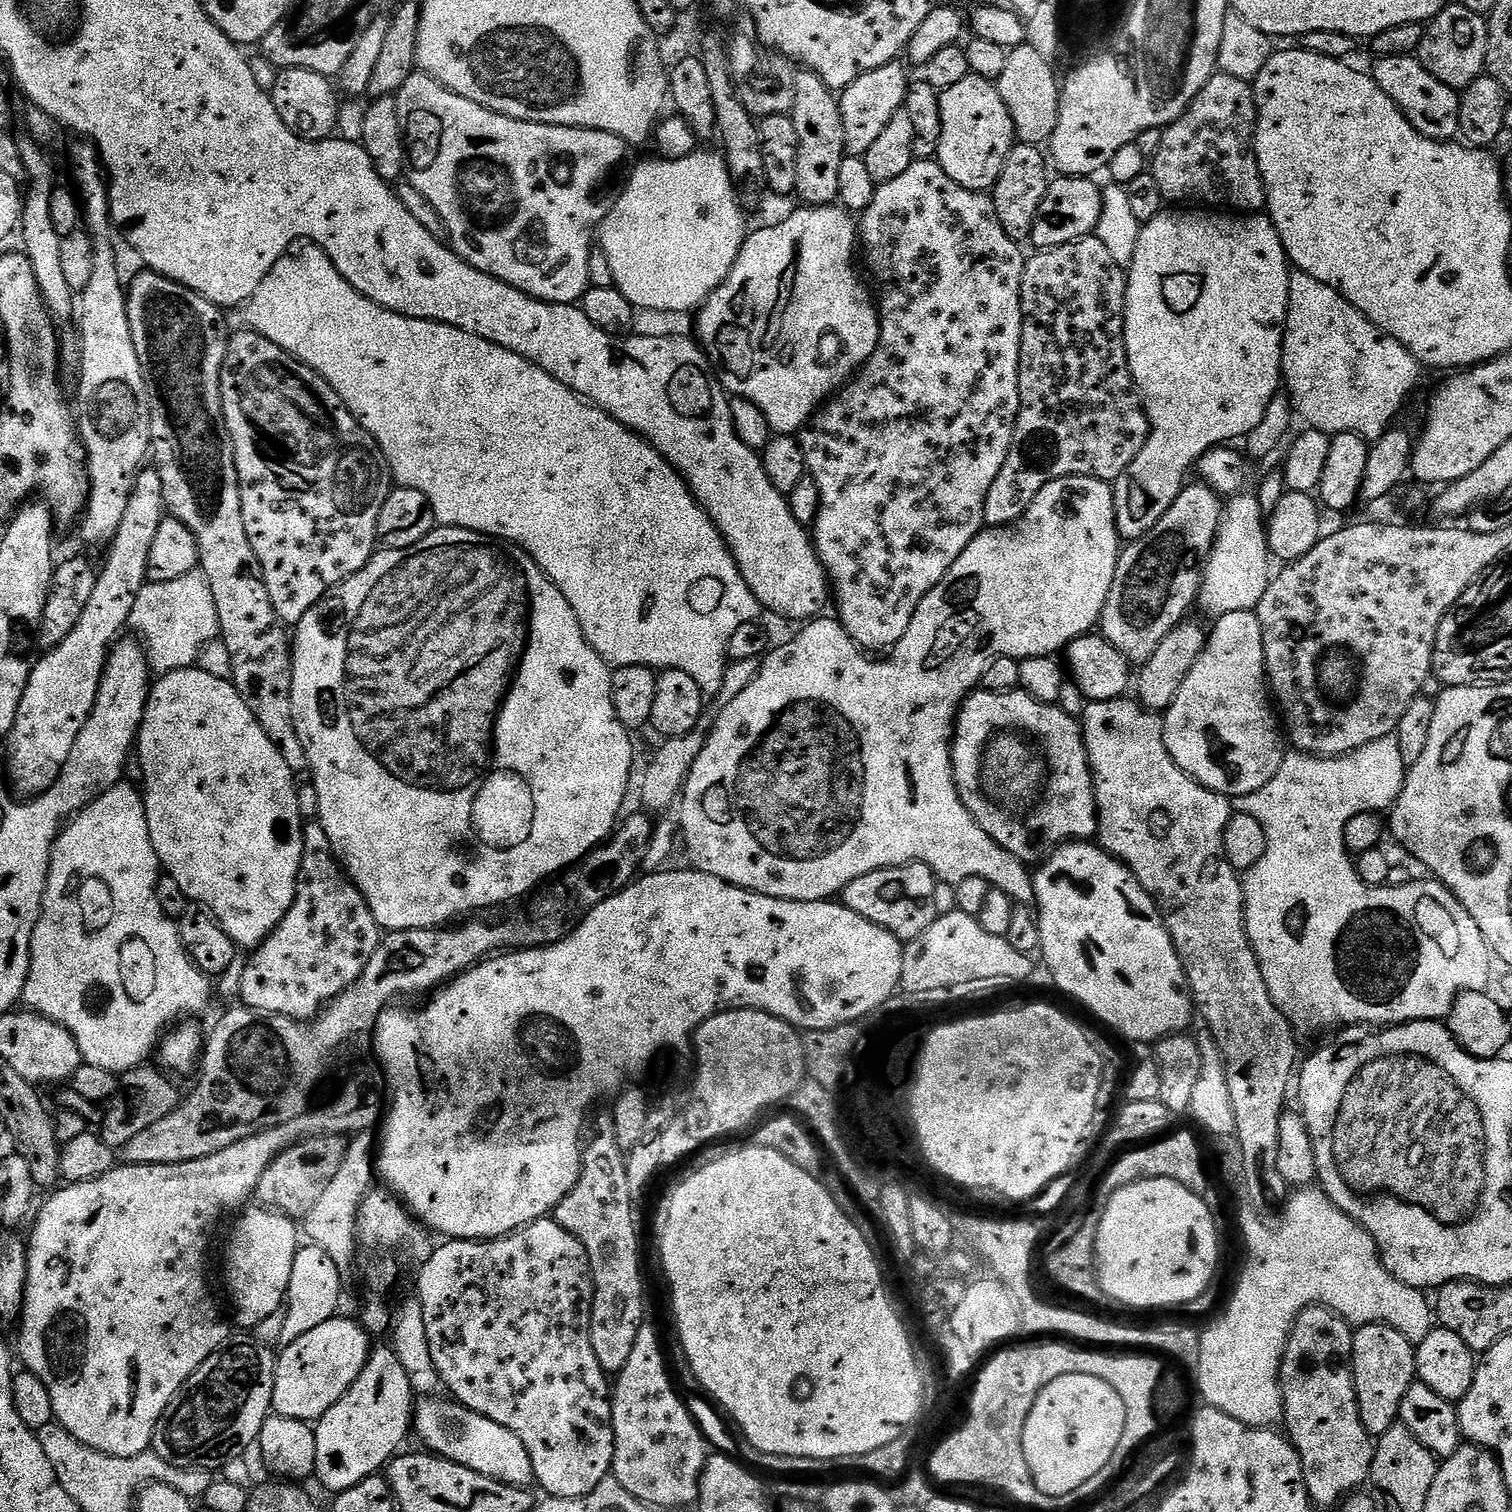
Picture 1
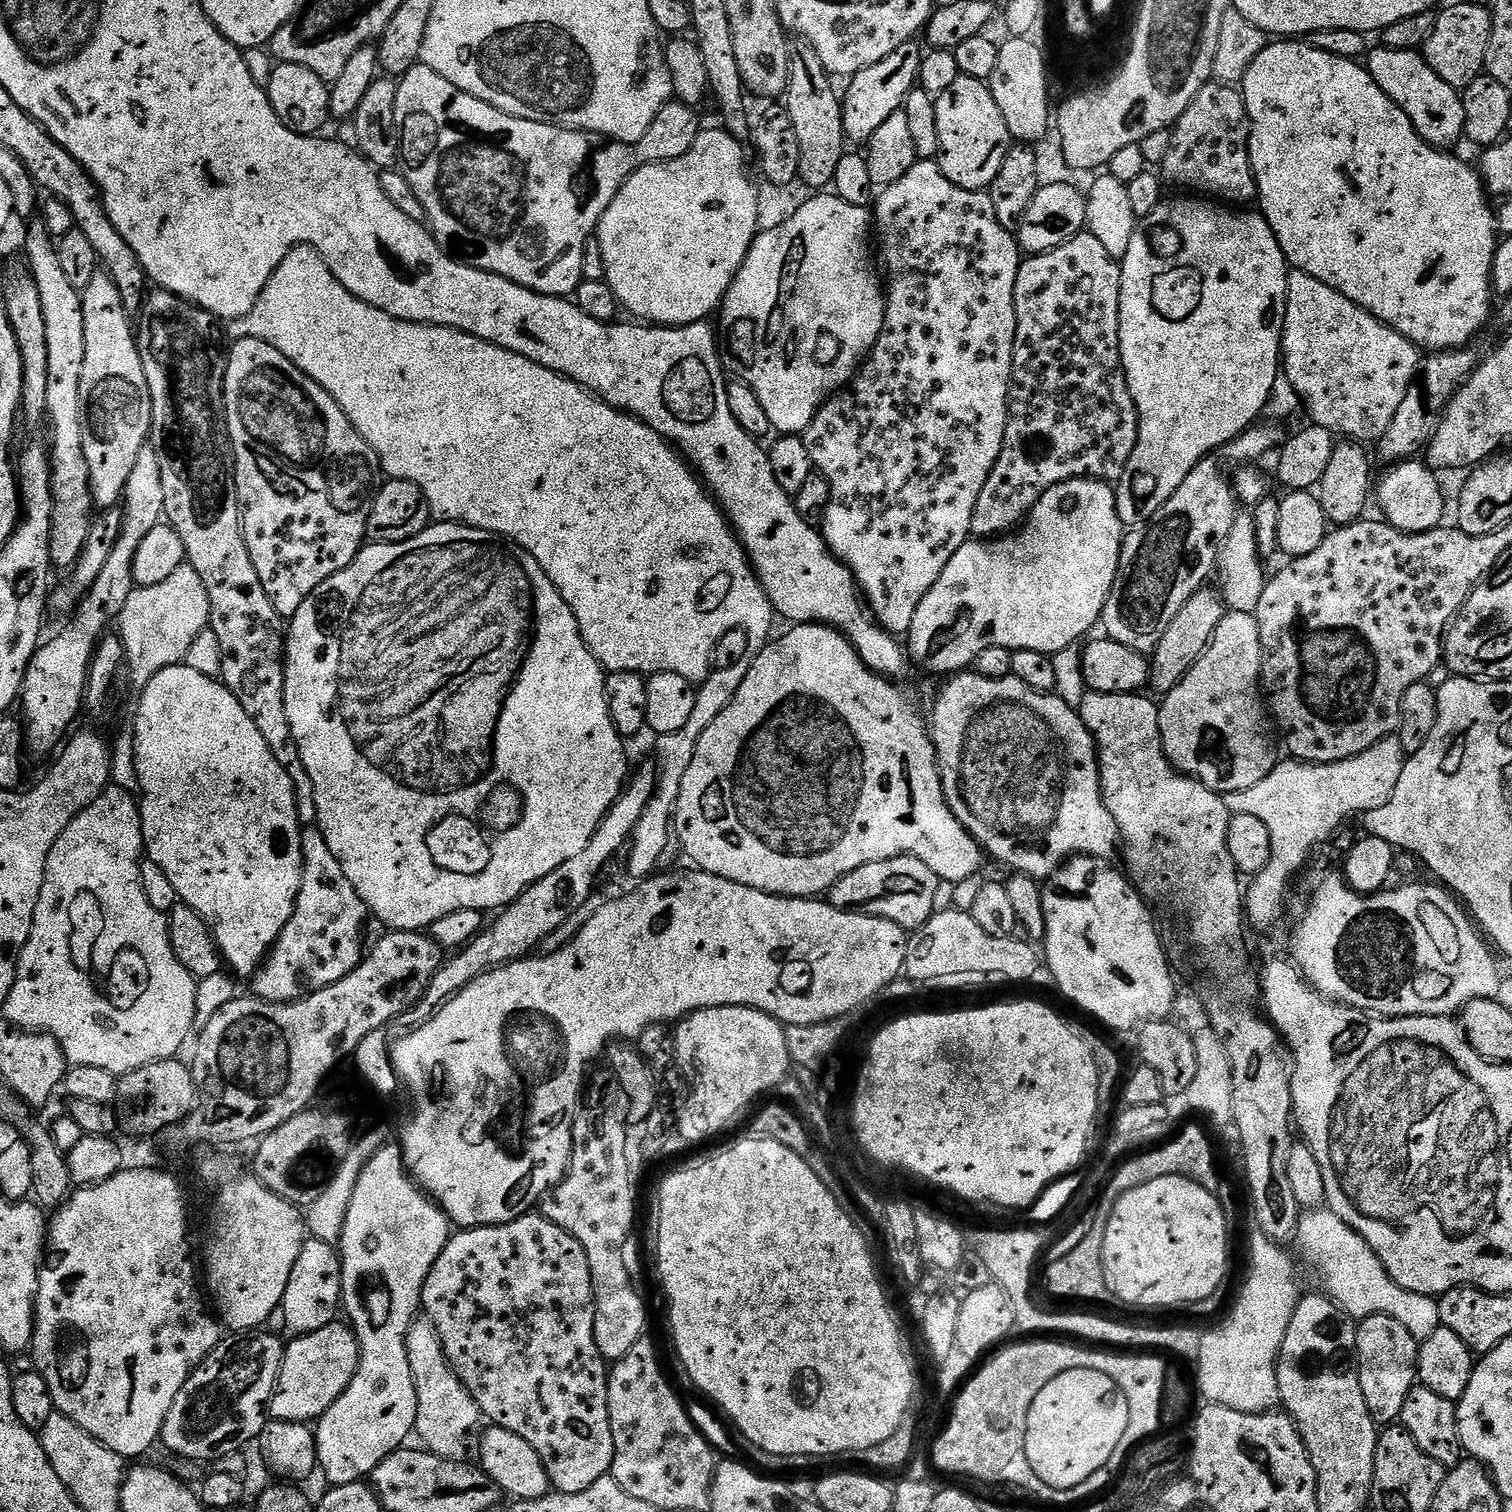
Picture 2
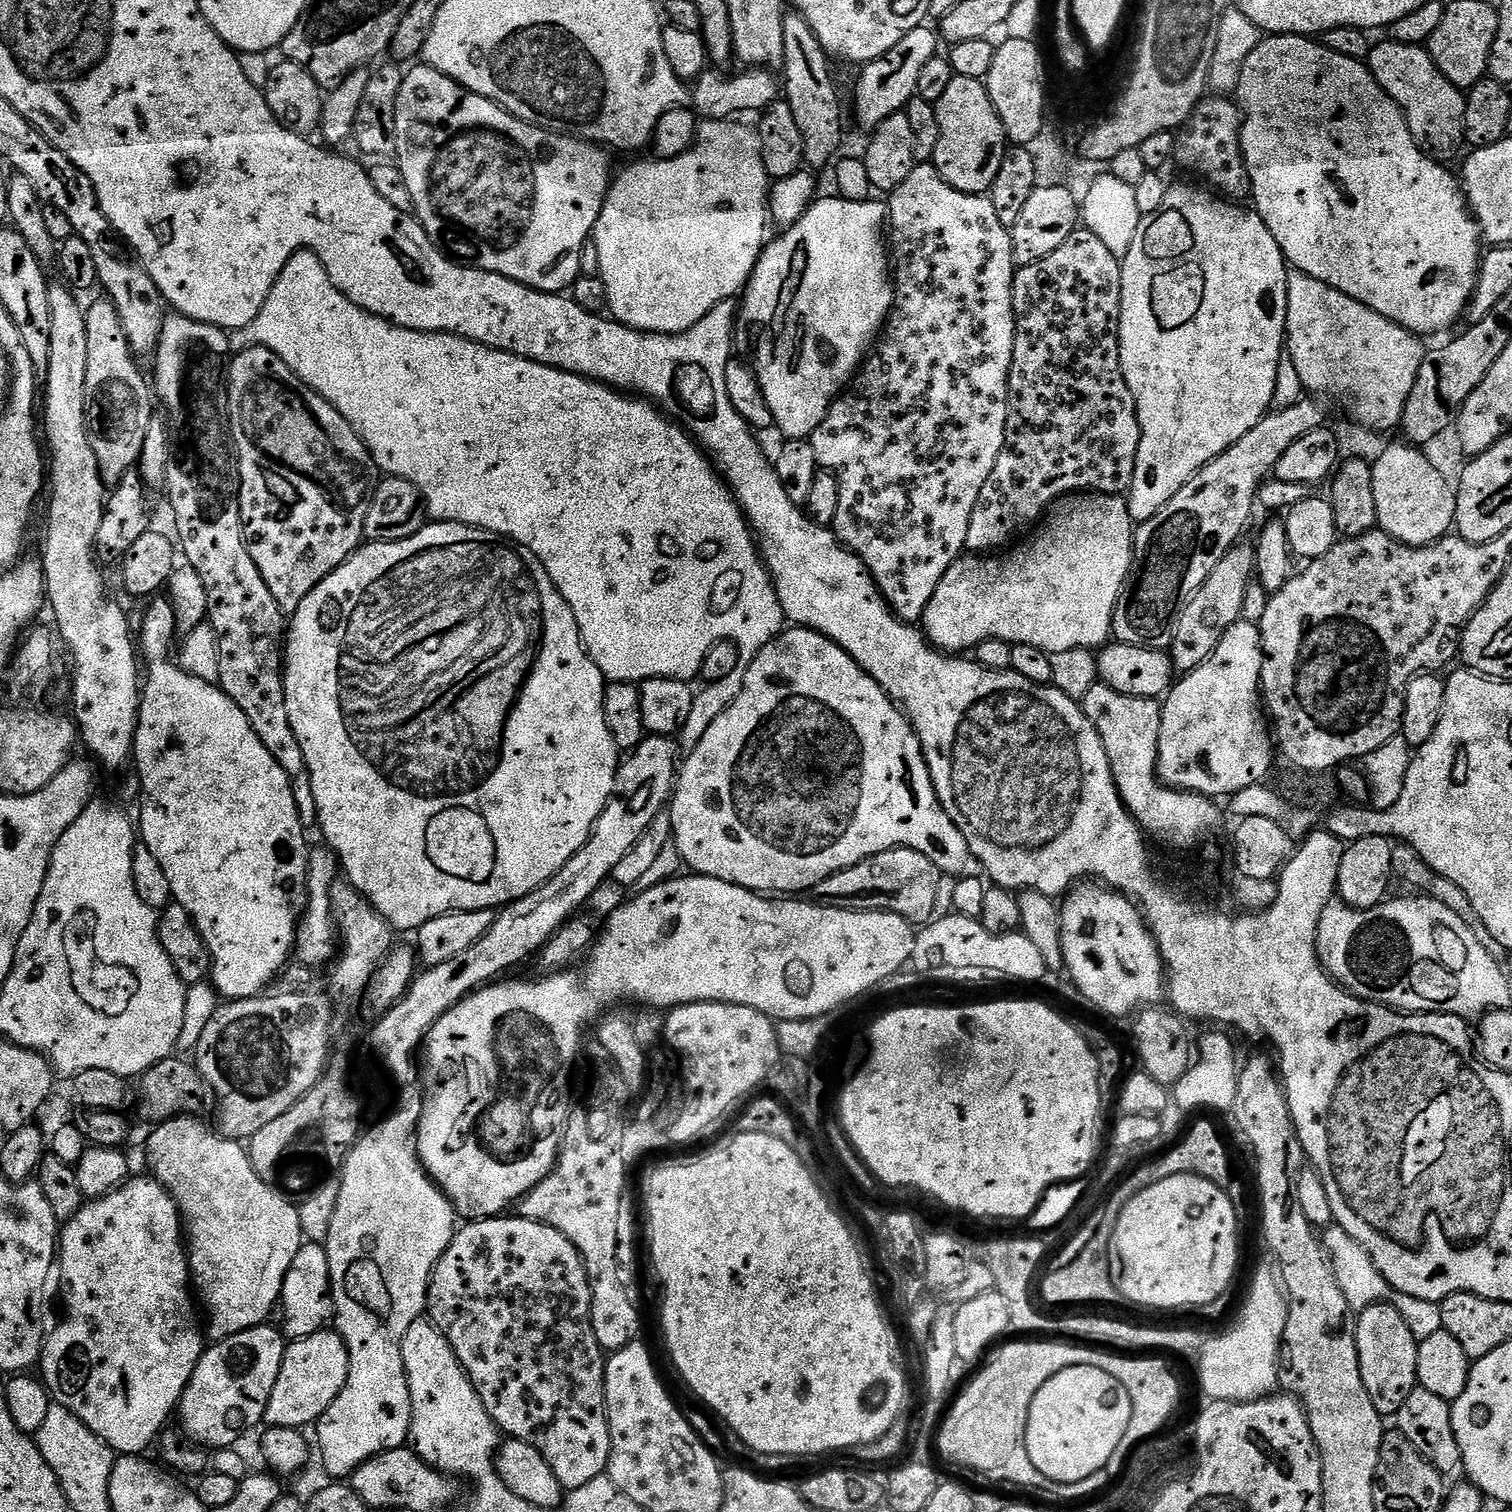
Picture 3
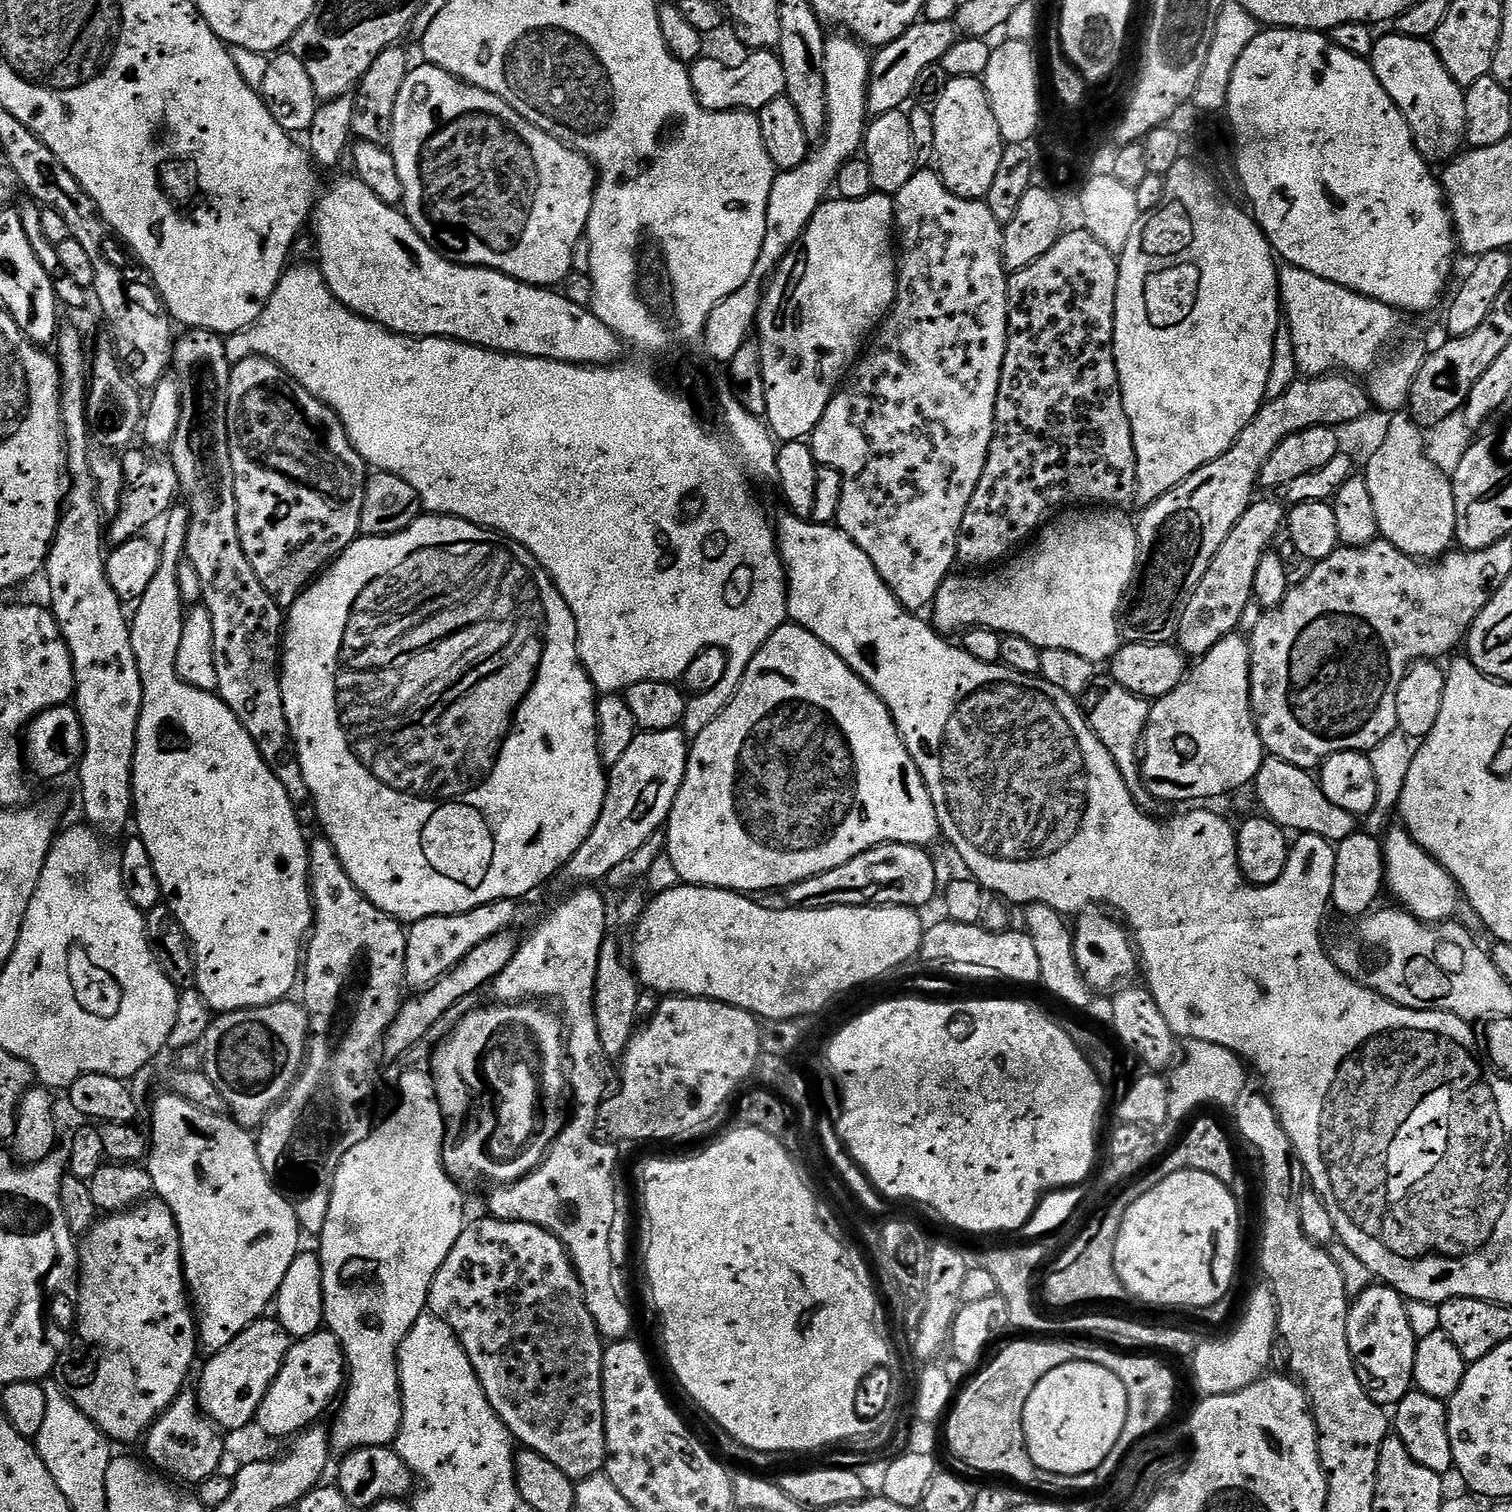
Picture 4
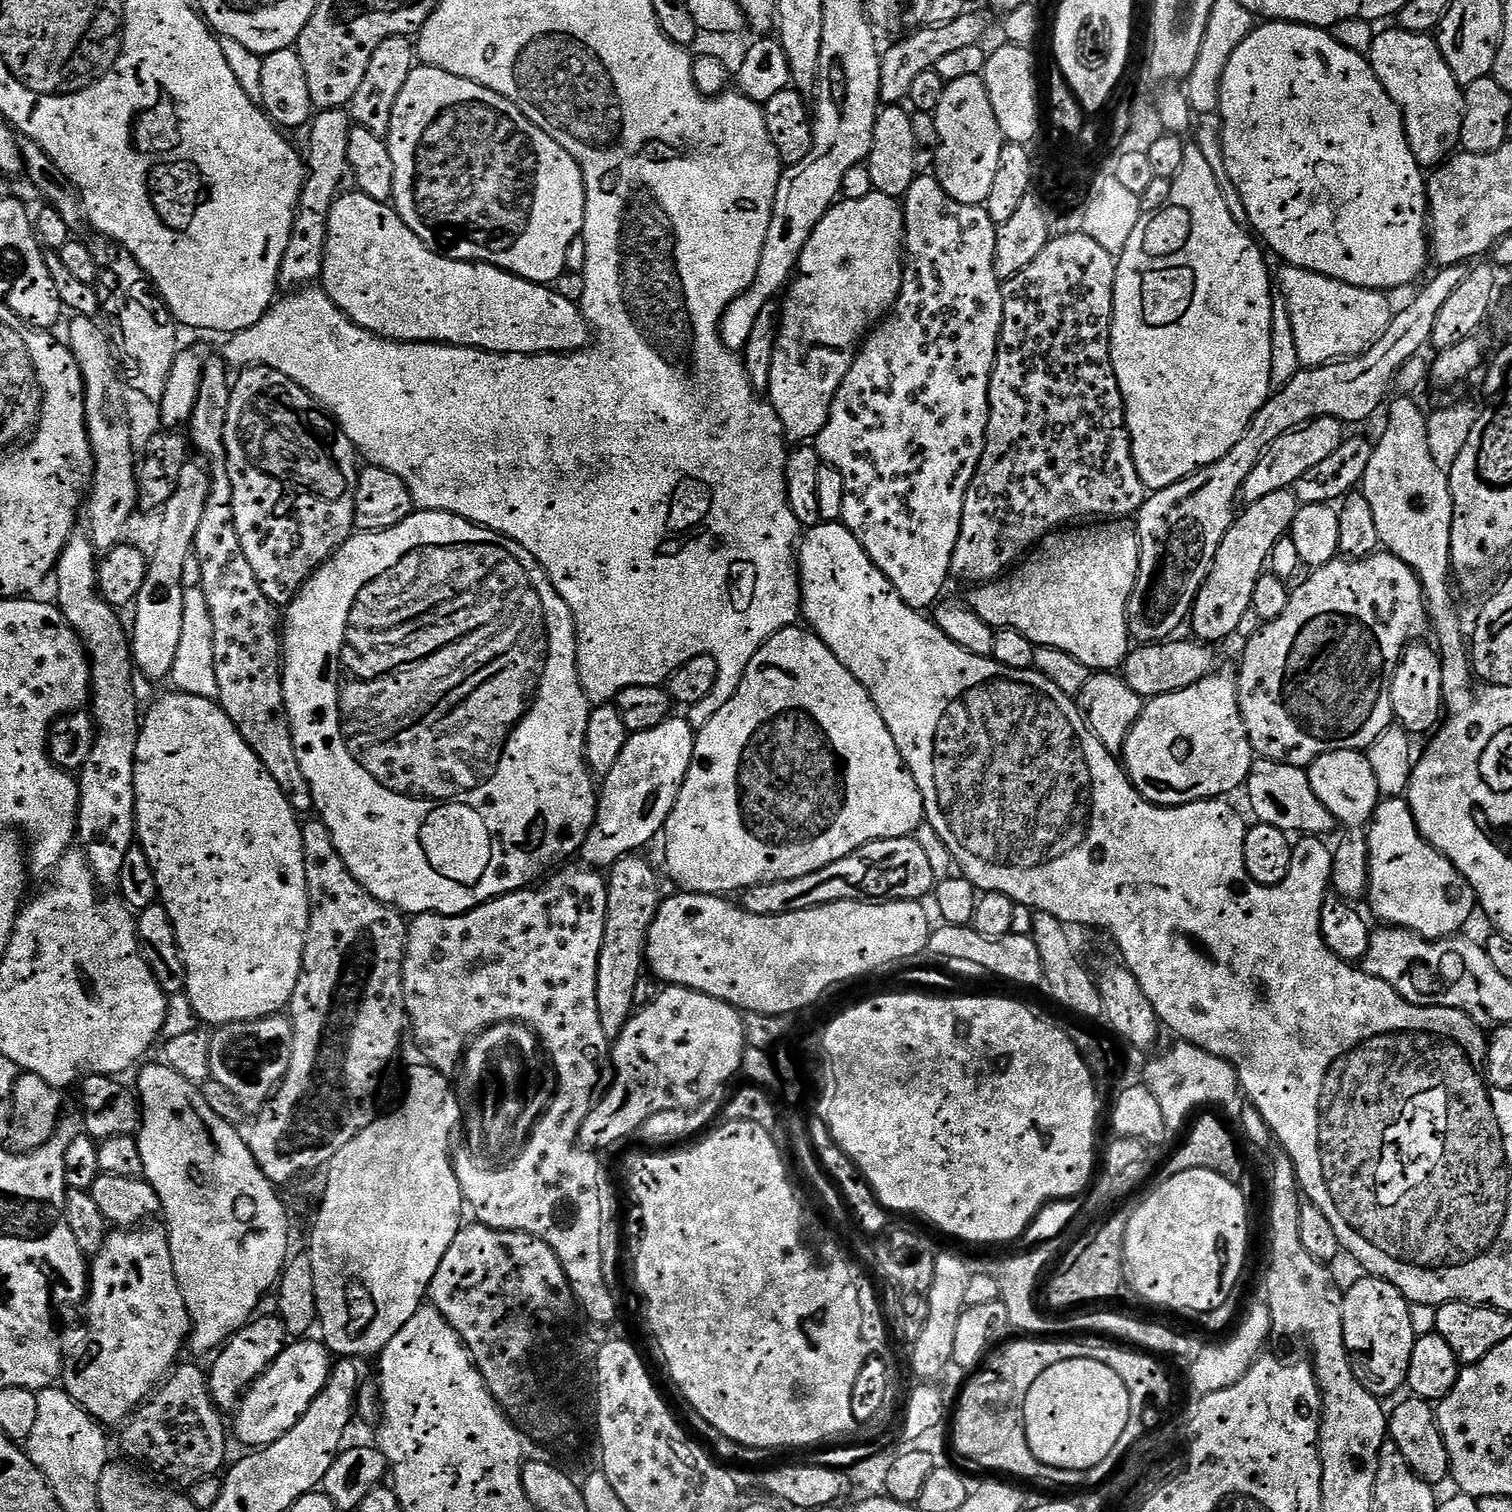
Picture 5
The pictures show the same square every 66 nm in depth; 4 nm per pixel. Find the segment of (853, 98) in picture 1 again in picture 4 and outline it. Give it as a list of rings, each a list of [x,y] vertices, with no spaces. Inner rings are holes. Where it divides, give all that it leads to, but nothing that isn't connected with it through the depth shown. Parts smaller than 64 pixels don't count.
[[[951,20],[946,22],[917,22],[905,30],[898,39],[879,49],[872,60],[872,73],[868,79],[868,115],[875,118],[882,114],[901,111],[907,100],[913,99],[914,82],[918,74],[940,59],[954,46],[958,39],[958,29]]]

